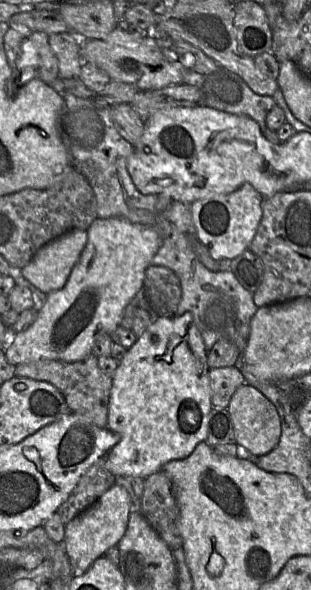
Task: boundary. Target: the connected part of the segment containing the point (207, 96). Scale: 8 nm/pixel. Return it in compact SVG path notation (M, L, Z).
M221 68L212 74L206 75L199 89L201 91L199 105L211 107L230 114L247 115L257 122L264 137L264 131L269 131L266 125L266 116L276 105L274 97L256 94L236 73Z

